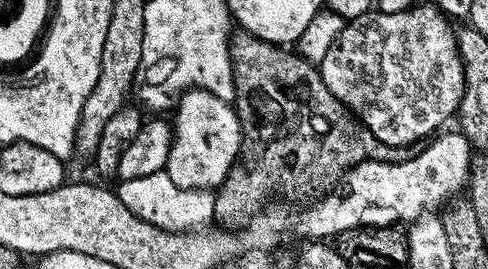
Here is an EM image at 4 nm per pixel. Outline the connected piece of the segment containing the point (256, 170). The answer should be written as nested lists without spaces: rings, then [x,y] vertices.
[[[246,32],[232,33],[229,45],[235,89],[233,105],[243,139],[238,158],[215,194],[214,221],[220,227],[235,228],[246,223],[268,205],[271,199],[267,198],[275,193],[307,194],[311,190],[311,182],[338,183],[352,166],[359,166],[362,162],[404,162],[411,158],[412,147],[390,146],[377,140],[377,136],[373,136],[373,132],[369,132],[369,128],[341,100],[337,100],[333,92],[329,92],[325,80],[319,75],[318,65],[307,61],[294,49],[266,42]]]

